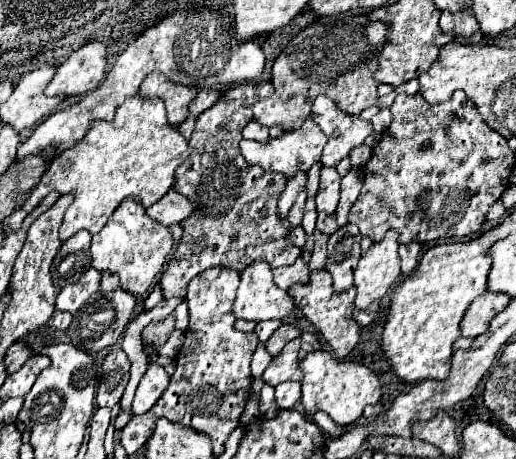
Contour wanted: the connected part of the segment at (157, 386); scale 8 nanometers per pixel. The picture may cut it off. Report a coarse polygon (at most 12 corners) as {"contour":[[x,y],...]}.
{"contour":[[150,363],[132,401],[134,415],[146,413],[168,387],[164,367]]}

